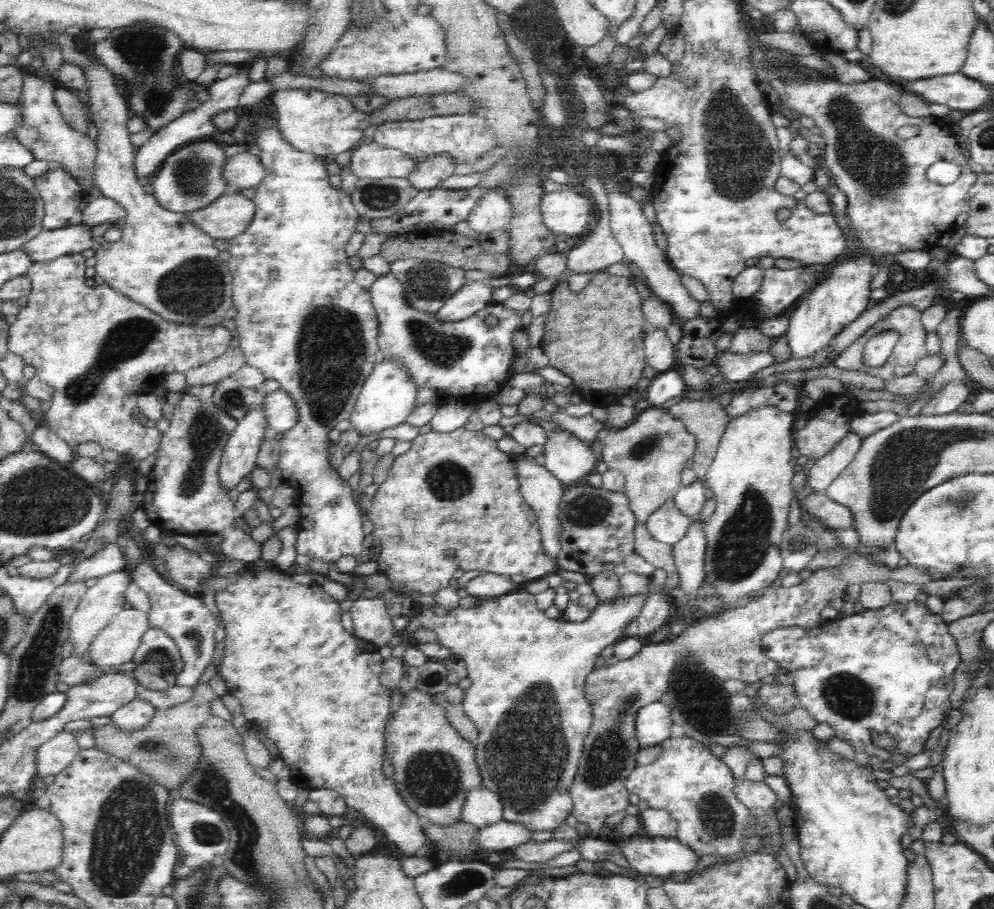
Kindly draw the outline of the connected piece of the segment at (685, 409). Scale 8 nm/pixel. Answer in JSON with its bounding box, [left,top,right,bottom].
[665,397,731,481]

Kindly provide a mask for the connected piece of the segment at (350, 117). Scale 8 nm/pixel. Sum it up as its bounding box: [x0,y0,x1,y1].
[270,89,367,157]

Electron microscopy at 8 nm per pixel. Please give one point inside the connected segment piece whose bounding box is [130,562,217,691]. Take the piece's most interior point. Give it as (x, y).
(186, 618)

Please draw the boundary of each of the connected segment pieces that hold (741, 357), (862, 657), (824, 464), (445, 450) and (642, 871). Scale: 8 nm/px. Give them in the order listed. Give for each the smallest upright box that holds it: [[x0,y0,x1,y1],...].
[[717,351,777,382],[762,599,961,759],[809,430,864,492],[367,427,558,600],[615,834,701,879]]

